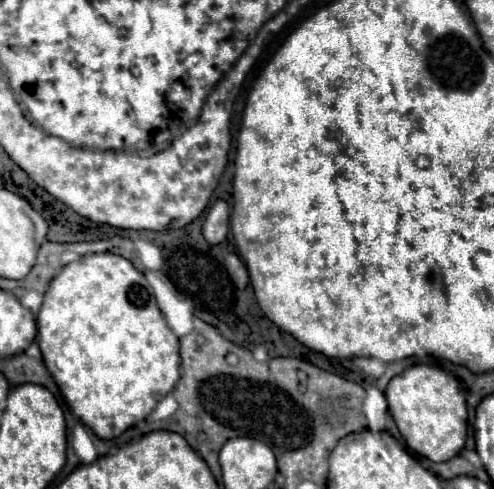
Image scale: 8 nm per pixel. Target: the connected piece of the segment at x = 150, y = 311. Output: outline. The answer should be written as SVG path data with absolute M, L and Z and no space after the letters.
M86 254L66 264L62 272L54 276L38 312L36 340L44 364L54 376L68 406L98 438L116 438L126 428L144 420L158 400L172 392L180 378L178 336L168 328L144 274L118 254Z

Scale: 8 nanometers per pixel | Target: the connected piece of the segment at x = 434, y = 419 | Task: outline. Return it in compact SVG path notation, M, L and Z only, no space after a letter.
M418 364L394 376L384 394L400 434L416 454L426 456L432 462L442 462L454 458L464 448L468 410L466 390L458 382L458 378L446 374L436 366Z

